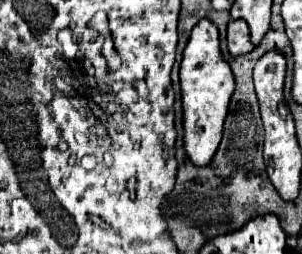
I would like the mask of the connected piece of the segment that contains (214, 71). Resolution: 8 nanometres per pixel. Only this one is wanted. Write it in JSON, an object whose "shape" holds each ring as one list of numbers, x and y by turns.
{"shape":[[202,19,190,33,180,65,180,93,184,151,194,165,208,165,222,139,222,125,228,113,230,97,234,93,234,75,230,65,220,55,218,29,210,19]]}

